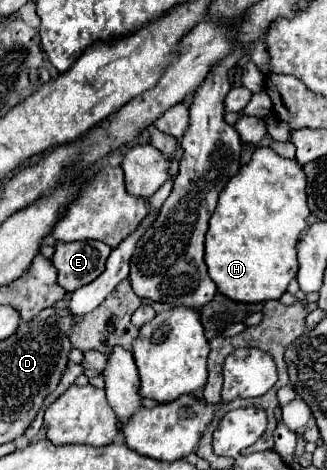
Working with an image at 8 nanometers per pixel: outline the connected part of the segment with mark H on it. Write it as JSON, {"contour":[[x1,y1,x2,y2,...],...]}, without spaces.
{"contour":[[258,148,252,160,222,188,218,206,206,232,206,266,218,290,236,302,278,300,298,272,296,244,308,230,310,208,306,202,306,174,296,158,282,158,272,148]]}

